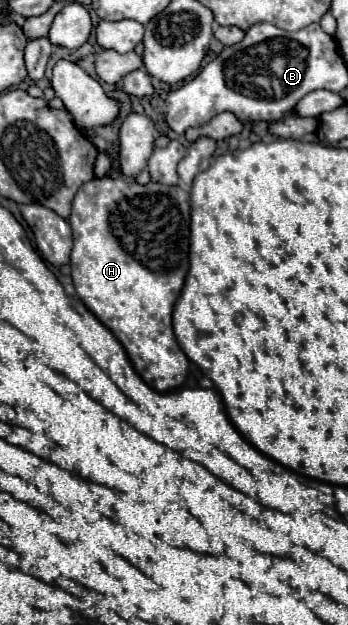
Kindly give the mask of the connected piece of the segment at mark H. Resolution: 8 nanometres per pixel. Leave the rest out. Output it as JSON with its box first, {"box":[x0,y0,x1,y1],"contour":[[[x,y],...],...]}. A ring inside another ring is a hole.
{"box":[70,178,188,392],"contour":[[[94,178],[82,184],[72,200],[70,228],[74,236],[70,268],[76,296],[116,336],[134,370],[150,388],[158,392],[182,388],[188,358],[174,338],[172,308],[188,272],[188,192],[156,182],[140,186],[124,178]]]}

